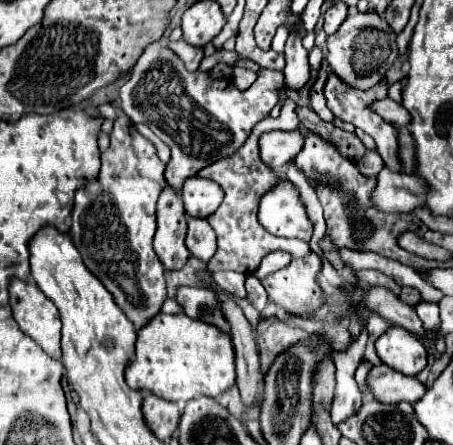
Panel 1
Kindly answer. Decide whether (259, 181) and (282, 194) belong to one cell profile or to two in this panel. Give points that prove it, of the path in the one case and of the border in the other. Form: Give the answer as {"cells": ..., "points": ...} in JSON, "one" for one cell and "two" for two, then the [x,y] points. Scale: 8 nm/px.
{"cells":"two","points":[[279,175],[278,185],[274,186],[268,193],[265,193],[265,196],[258,204],[259,223],[264,225],[265,229],[273,235],[308,242]]}

